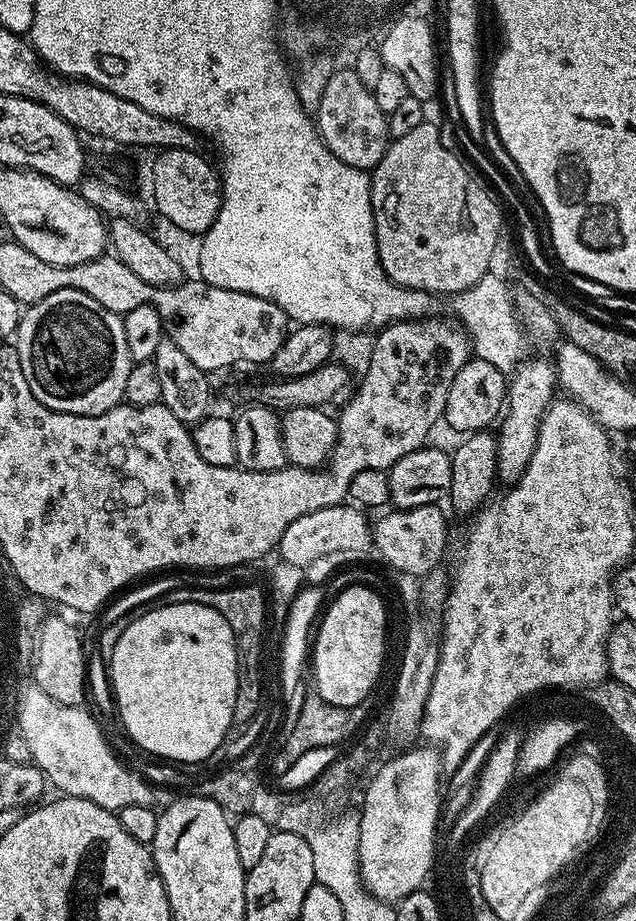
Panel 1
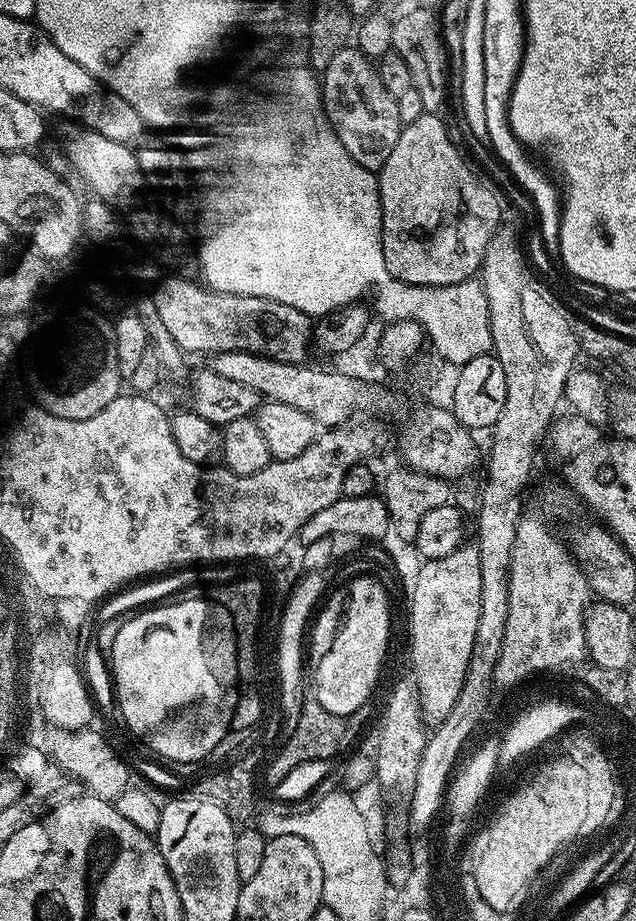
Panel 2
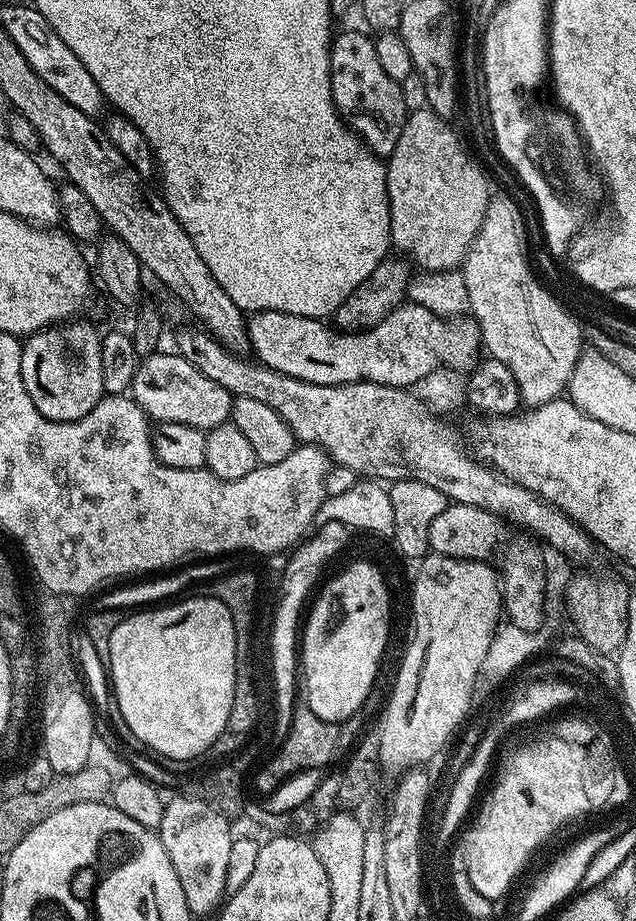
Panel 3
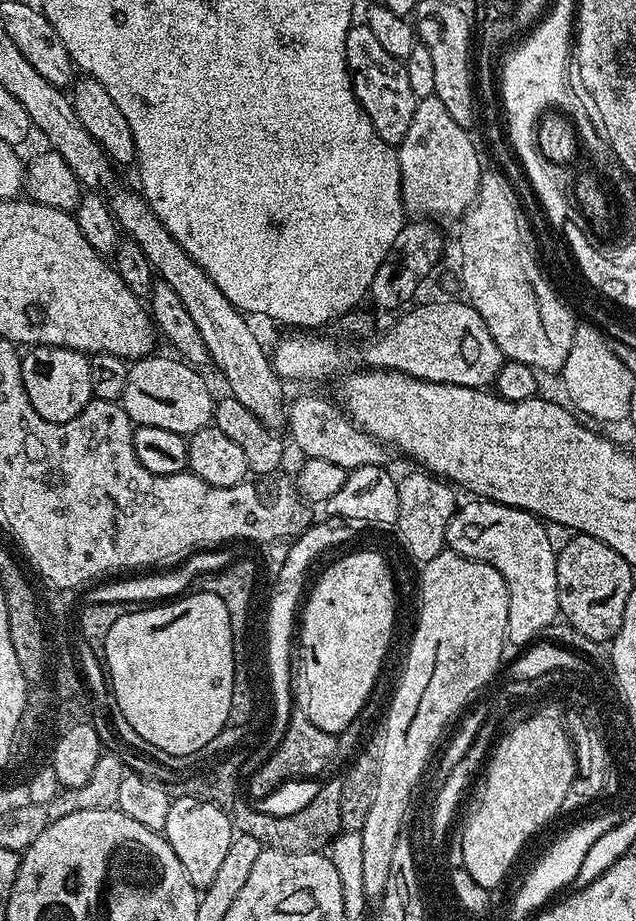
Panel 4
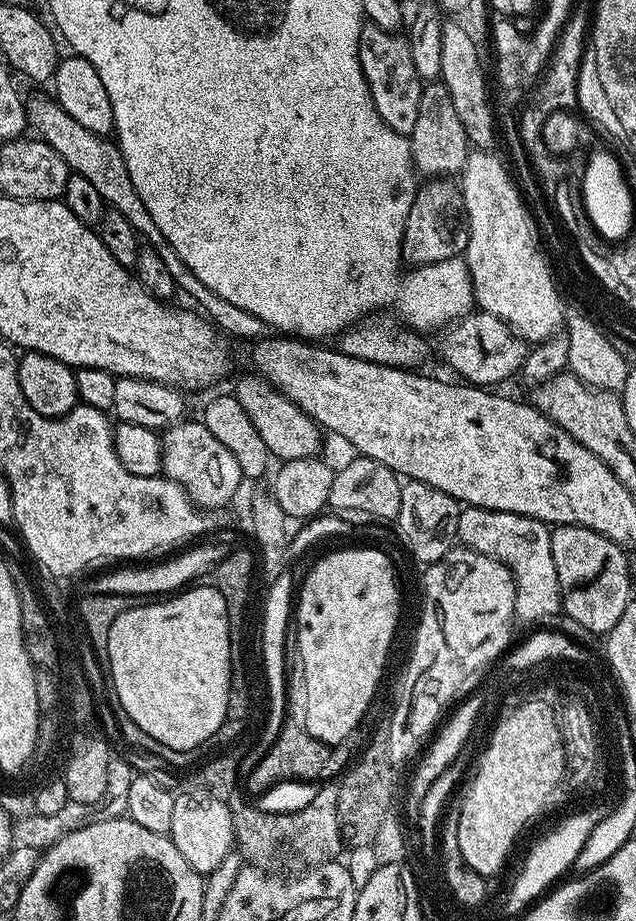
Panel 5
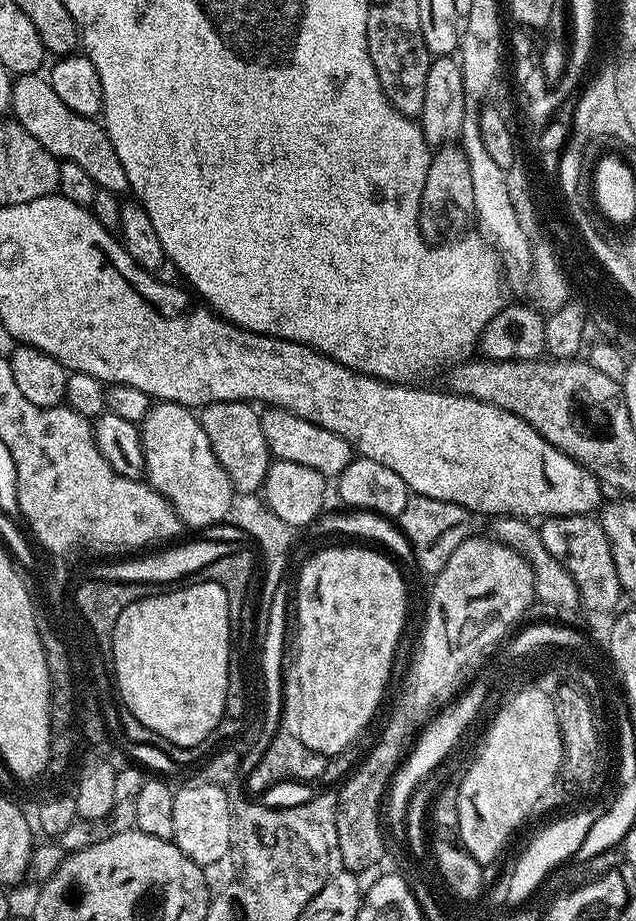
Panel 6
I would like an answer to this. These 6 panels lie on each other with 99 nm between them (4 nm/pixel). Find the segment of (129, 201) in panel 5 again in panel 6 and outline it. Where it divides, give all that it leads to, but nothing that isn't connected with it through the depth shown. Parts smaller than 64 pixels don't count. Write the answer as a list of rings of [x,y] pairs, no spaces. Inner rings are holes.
[[[39,73],[19,75],[13,81],[11,102],[13,119],[53,157],[77,162],[99,188],[110,190],[116,195],[129,191],[126,170],[123,169],[103,125],[97,119],[77,114],[63,105],[45,77]]]

